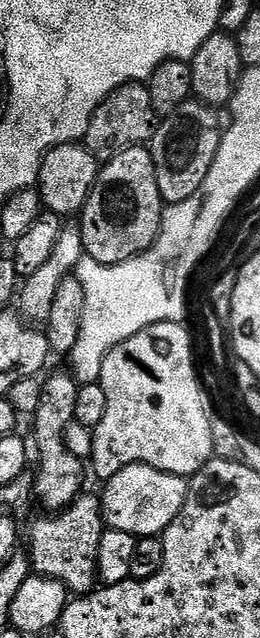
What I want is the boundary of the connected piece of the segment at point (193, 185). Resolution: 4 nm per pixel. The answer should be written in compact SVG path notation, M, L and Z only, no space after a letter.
M189 100L172 114L163 115L153 129L150 149L158 192L165 203L190 200L190 196L202 188L202 180L206 180L206 172L210 172L210 164L214 164L222 133L222 122L216 119L216 114L213 107L199 100Z

